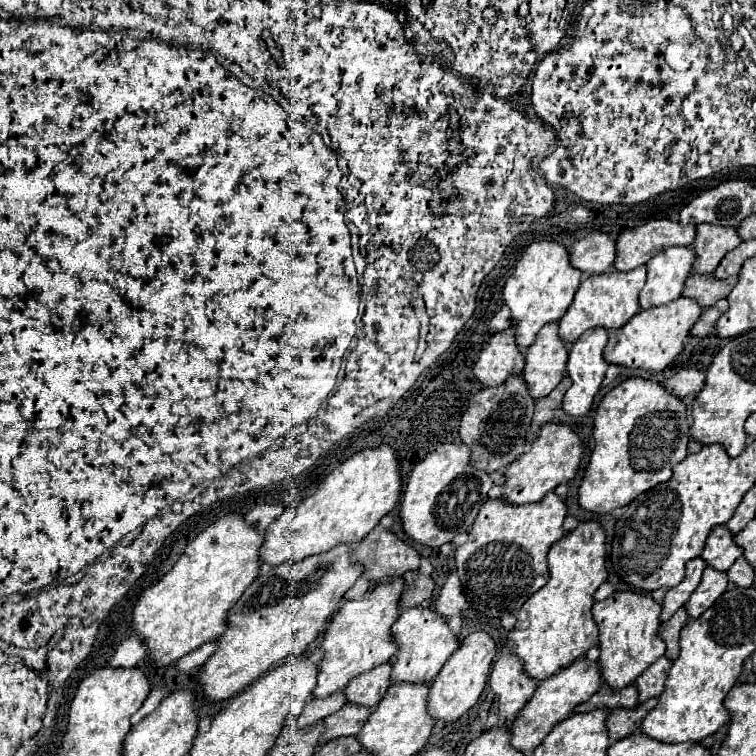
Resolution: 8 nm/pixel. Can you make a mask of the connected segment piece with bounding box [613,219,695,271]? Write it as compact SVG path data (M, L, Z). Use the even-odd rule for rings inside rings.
M651 219L641 227L623 231L617 237L617 261L613 261L613 267L617 271L631 271L639 265L645 265L655 253L663 251L665 247L673 247L673 245L689 247L693 241L695 241L695 225L681 225L669 219Z

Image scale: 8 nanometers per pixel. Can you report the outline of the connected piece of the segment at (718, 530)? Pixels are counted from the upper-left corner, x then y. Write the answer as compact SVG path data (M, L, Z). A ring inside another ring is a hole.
M725 525L715 527L705 541L701 559L705 559L707 567L727 571L737 557L741 557L741 547L733 543L733 535L729 535L729 529Z

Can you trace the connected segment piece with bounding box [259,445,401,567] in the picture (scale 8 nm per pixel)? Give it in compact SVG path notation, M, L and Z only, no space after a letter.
M389 445L359 451L353 457L349 457L347 461L343 461L335 471L331 471L311 497L307 497L303 503L299 503L295 507L287 507L265 529L265 533L263 533L265 543L261 545L259 561L277 567L285 561L301 561L305 557L325 553L341 543L355 547L387 513L391 513L395 509L399 495L401 495L401 473L399 473L399 461L395 457L395 451Z

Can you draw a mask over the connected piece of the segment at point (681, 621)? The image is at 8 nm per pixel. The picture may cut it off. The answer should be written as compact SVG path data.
M681 607L677 609L677 613L665 621L661 627L659 627L659 637L665 641L667 645L667 651L665 651L665 657L675 661L679 657L679 631L683 629L683 625L687 623L687 611Z

